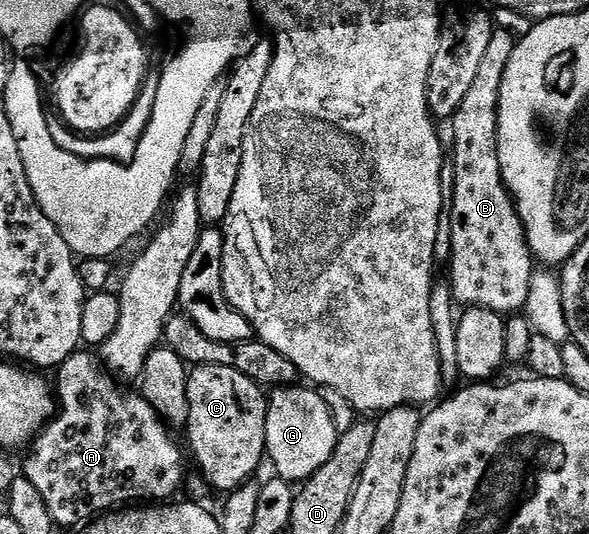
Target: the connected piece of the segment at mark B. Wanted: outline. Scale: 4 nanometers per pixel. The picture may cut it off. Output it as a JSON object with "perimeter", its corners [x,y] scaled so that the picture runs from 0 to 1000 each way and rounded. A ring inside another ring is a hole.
{"perimeter":[[[837,54],[832,84],[825,88],[825,107],[817,114],[805,159],[786,184],[778,210],[764,223],[764,315],[771,322],[771,360],[764,373],[769,419],[769,468],[764,485],[767,554],[776,567],[789,566],[789,575],[817,573],[818,579],[837,581],[851,592],[869,592],[890,581],[900,554],[900,524],[907,504],[907,478],[896,461],[896,444],[876,395],[876,380],[869,375],[862,346],[856,343],[852,307],[846,300],[846,187],[852,142],[859,142],[859,120],[866,120],[866,105],[873,105],[878,77],[878,66],[868,64],[864,56]]]}

